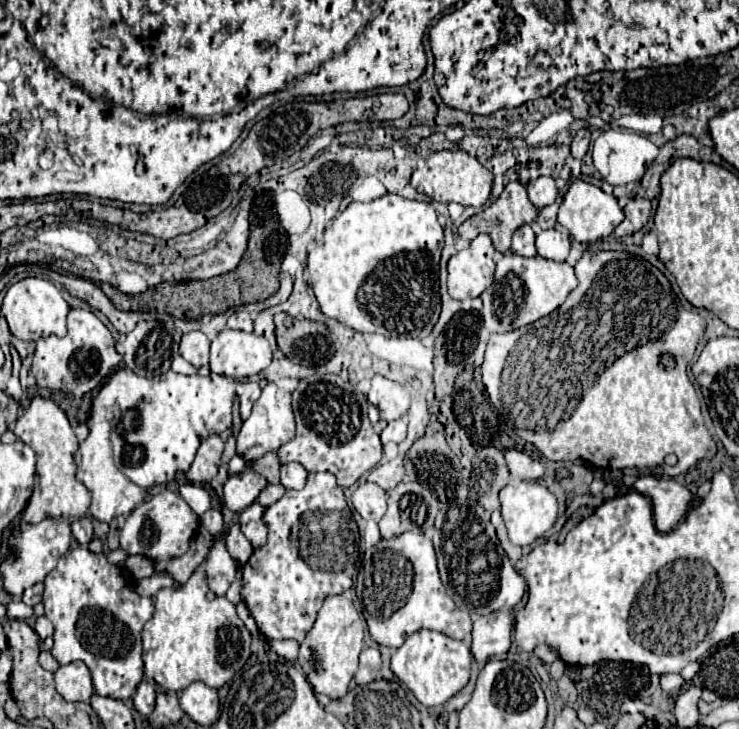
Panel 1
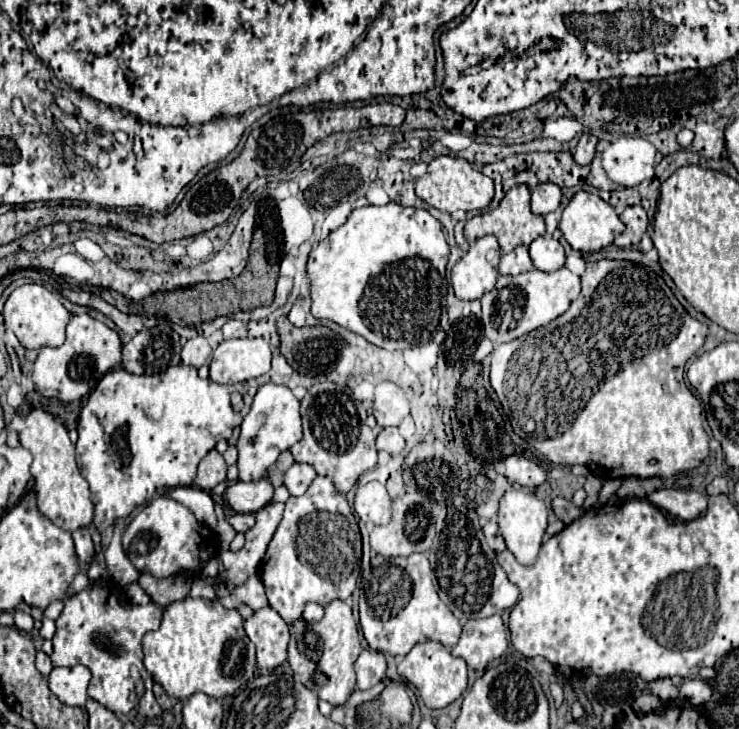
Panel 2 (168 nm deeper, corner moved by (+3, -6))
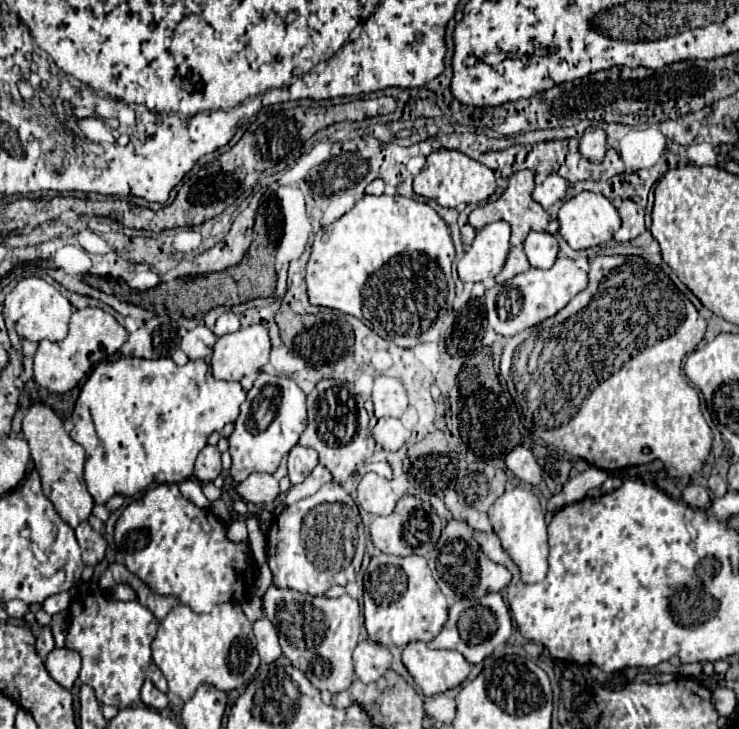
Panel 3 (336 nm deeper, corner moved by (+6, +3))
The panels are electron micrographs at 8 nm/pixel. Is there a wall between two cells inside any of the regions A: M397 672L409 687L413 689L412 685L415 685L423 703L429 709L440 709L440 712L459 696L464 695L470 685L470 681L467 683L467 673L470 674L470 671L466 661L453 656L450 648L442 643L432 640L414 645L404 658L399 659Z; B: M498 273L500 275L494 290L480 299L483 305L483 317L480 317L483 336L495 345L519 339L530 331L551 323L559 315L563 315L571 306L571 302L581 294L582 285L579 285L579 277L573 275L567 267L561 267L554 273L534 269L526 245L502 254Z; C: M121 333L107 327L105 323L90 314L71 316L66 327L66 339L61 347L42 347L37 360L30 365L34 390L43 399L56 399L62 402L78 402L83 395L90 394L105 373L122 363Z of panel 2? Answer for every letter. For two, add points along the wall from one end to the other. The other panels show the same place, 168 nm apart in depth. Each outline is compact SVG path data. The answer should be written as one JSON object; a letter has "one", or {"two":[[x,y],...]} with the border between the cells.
{"A":"one","B":{"two":[[533,269],[520,274],[500,275]]},"C":"one"}

